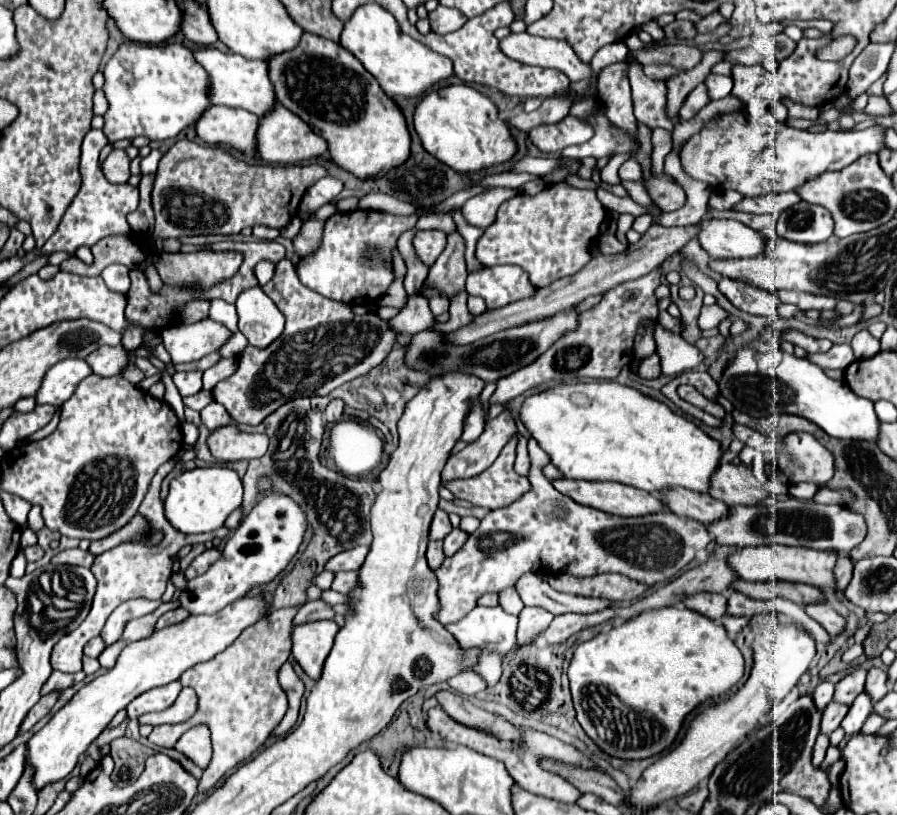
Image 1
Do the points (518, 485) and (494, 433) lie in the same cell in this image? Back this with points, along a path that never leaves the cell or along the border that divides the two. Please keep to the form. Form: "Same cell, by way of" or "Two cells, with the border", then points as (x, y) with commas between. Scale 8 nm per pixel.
Two cells, with the border (443, 480), (449, 481), (473, 477), (478, 473), (481, 474), (481, 472), (484, 472), (495, 462), (505, 444), (517, 433)

